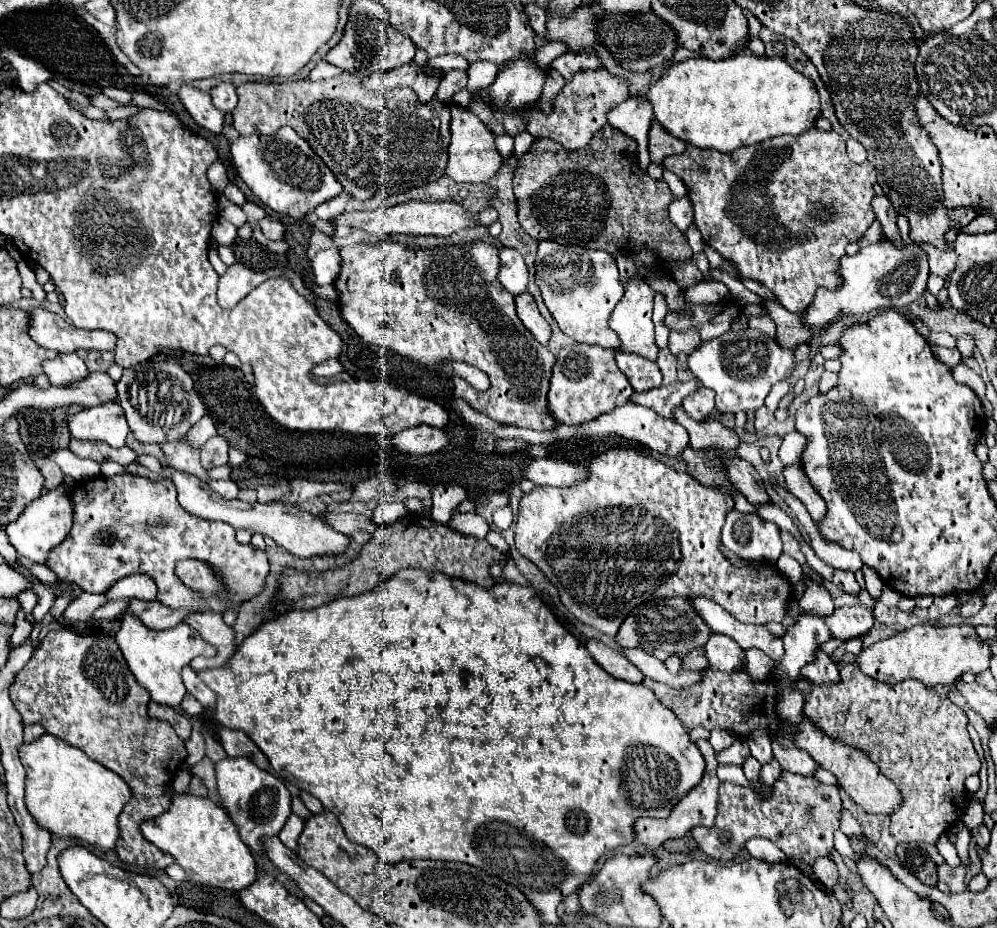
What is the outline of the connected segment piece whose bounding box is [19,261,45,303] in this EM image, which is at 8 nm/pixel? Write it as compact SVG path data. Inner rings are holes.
M19 261L19 273L21 273L21 279L23 279L23 285L33 293L33 299L37 299L39 303L45 299L43 295L43 287L35 281L35 273L25 265L25 261Z

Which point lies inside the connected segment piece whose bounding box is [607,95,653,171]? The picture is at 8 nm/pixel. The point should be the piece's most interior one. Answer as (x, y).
(634, 119)

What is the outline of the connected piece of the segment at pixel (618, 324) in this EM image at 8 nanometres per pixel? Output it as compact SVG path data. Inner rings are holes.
M633 277L625 285L625 295L613 309L609 317L609 327L619 335L619 347L617 351L627 351L627 353L637 353L641 357L647 357L649 361L655 361L659 355L659 347L655 343L655 331L653 331L653 321L651 321L651 311L653 311L653 297L655 293L649 289L649 285Z

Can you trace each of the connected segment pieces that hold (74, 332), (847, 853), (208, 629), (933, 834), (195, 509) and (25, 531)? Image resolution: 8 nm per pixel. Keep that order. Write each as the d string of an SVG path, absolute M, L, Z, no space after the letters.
M41 307L31 311L29 335L33 337L33 341L37 345L57 351L57 353L71 353L77 349L113 351L115 343L117 343L117 337L109 335L107 331L75 329L63 317L55 315L51 311L45 311Z
M840 830L834 833L835 850L843 857L848 857L853 861L857 861L859 856L851 848L849 838Z
M189 613L183 623L187 623L189 627L193 627L207 643L215 645L217 647L217 655L211 657L211 659L193 659L189 665L195 669L195 671L201 671L201 669L209 669L209 667L219 667L219 665L225 665L233 651L235 651L235 641L233 641L233 629L229 625L225 625L221 613Z
M857 663L843 665L839 673L841 683L811 689L803 713L825 735L835 737L837 741L863 751L881 769L885 777L889 777L893 783L897 783L897 787L901 787L903 807L891 815L889 825L889 831L895 837L895 841L923 841L935 847L939 837L947 833L963 817L967 807L965 779L969 775L977 775L981 769L981 761L967 733L967 715L949 699L929 691L923 683L917 683L913 679L907 679L905 683L897 685L875 683L859 671Z
M171 467L171 481L177 487L177 499L181 503L181 507L191 513L197 515L201 519L211 519L211 521L225 521L229 523L233 529L245 529L249 533L259 533L263 537L271 537L277 545L281 545L283 549L287 549L289 553L297 555L297 557L315 557L315 555L343 555L349 549L351 537L343 535L339 531L335 531L329 523L325 523L321 517L313 517L307 511L299 509L297 505L289 505L283 501L277 503L243 503L241 499L223 499L221 495L217 495L207 483L199 481L195 475L189 475L185 471L179 471L175 467Z
M61 483L55 489L39 495L33 503L29 503L29 507L25 507L25 511L19 515L17 521L7 525L7 535L17 553L35 563L45 563L49 549L53 549L67 537L73 525L73 509L75 509L71 489L73 489L71 483Z

